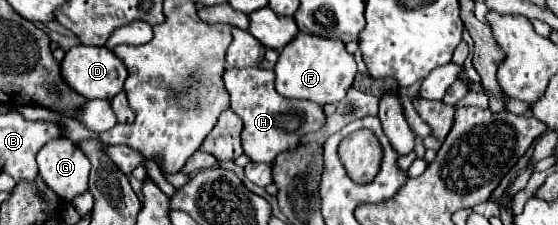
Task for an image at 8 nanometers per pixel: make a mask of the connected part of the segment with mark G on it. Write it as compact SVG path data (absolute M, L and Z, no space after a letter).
M67 137L49 141L37 153L37 167L43 183L61 201L73 201L77 195L89 189L87 183L91 163L79 149L79 145L75 145Z

